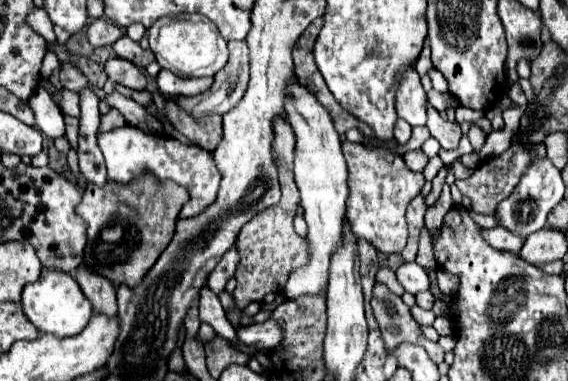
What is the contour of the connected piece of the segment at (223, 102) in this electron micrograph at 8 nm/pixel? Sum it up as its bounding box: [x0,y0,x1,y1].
[174,40,248,118]

